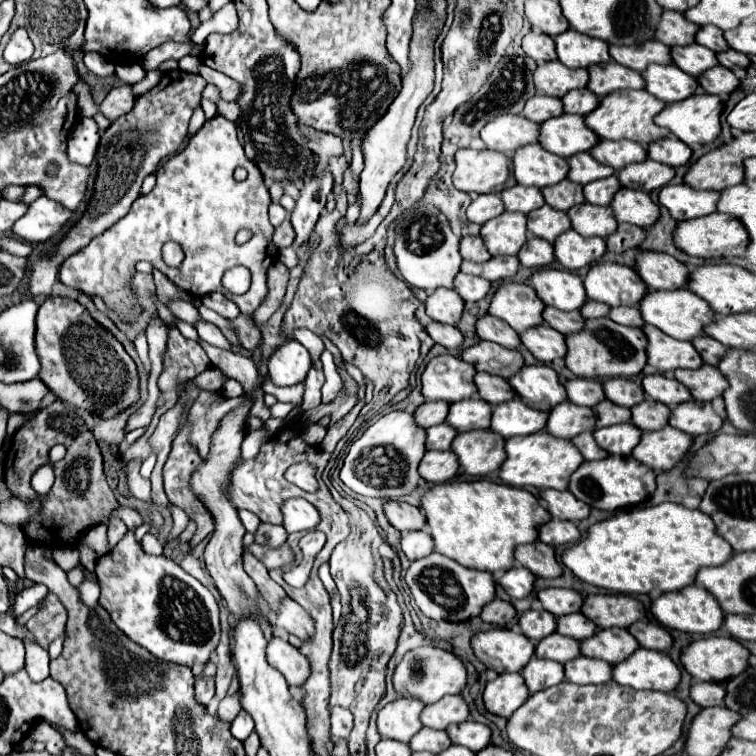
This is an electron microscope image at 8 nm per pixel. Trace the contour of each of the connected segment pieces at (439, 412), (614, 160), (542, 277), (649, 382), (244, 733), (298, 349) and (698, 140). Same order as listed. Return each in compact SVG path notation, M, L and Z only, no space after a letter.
M423 402L415 410L415 418L421 428L431 428L431 426L443 424L447 414L449 414L449 404L445 404L445 402Z
M601 140L601 144L591 150L591 156L613 170L621 170L629 164L647 160L647 148L633 140Z
M539 270L531 276L531 286L537 296L559 310L579 310L587 302L583 278L569 270Z
M663 374L645 376L643 378L643 388L645 388L645 394L649 398L653 398L661 404L667 404L669 408L691 400L691 392L685 384L677 382L675 378L667 378Z
M241 710L237 716L235 716L235 720L231 722L231 734L237 738L237 740L247 740L249 738L249 734L253 732L253 718L245 712L245 710Z
M287 340L269 358L269 378L277 386L293 386L305 380L311 368L311 356L297 340Z
M703 90L689 100L669 104L661 114L655 116L655 122L663 128L669 128L685 144L709 144L721 134L721 100L715 94Z

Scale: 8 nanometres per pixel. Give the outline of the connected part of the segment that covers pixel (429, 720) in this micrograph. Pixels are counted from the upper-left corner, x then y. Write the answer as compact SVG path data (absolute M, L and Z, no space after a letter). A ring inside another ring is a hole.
M443 696L439 702L425 706L421 722L433 730L445 730L451 724L461 724L469 718L469 708L463 696Z

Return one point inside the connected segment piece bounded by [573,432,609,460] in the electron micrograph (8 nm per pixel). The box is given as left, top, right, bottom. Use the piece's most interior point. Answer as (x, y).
(587, 446)

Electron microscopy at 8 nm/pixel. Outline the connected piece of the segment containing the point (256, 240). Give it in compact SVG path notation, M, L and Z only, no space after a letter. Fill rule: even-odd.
M217 114L203 124L183 152L171 156L157 170L157 184L149 194L139 196L119 222L61 264L59 280L91 298L99 296L109 310L131 324L141 312L131 278L135 274L135 264L145 260L191 296L201 298L211 292L221 292L237 304L241 314L253 314L267 296L265 258L273 236L273 226L267 218L269 204L269 190L263 184L259 168L247 160L237 140L235 124ZM237 166L249 172L247 180L237 182L233 178ZM241 228L253 230L253 238L237 246L235 234ZM165 242L177 242L183 248L185 260L179 268L169 268L163 262L161 248ZM231 266L245 266L251 270L251 288L245 296L235 296L221 286L221 278ZM183 278L189 284L183 284Z

